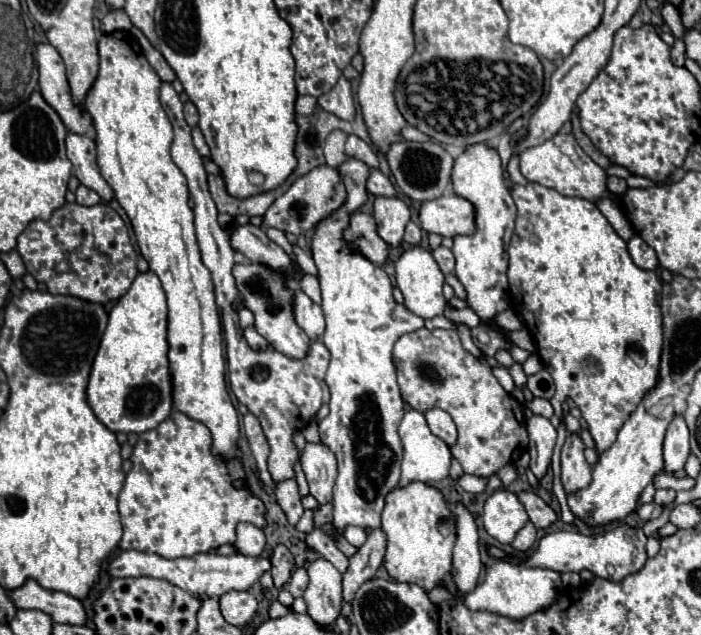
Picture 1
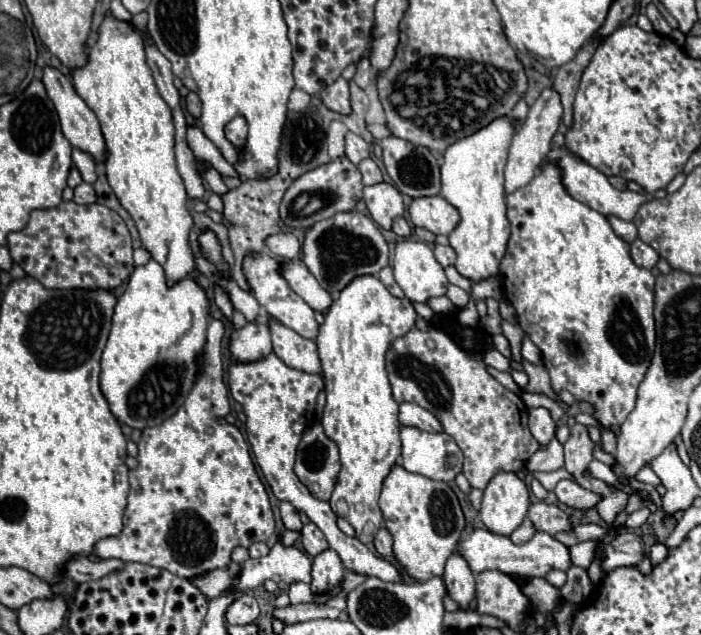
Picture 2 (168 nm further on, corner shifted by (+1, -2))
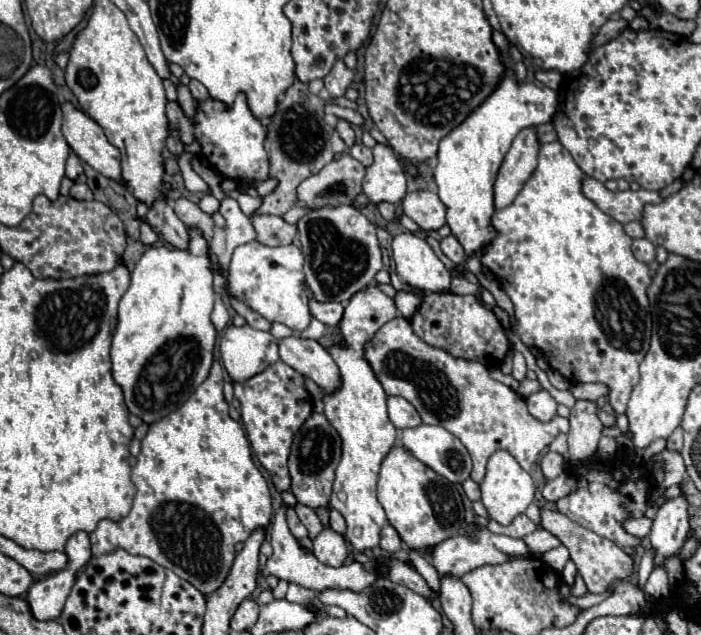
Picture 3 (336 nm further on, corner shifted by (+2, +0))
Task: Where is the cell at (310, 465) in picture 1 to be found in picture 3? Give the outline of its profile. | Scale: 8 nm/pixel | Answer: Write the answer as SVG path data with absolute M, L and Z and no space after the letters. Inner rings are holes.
M312 412L310 418L300 426L296 432L296 438L292 442L292 452L288 456L288 472L290 472L290 492L296 496L296 500L310 508L326 508L330 502L332 482L334 482L334 470L340 462L342 454L342 442L340 434L334 430L334 426L324 418L324 414Z

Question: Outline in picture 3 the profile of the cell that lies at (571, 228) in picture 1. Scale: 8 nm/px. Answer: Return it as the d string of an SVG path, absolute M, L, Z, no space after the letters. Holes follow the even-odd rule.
M550 142L550 144L542 144L540 152L538 152L538 166L534 170L534 174L528 178L528 182L524 184L524 188L520 190L520 194L516 196L516 200L504 208L494 212L492 216L492 228L496 230L496 236L492 242L488 242L482 248L480 260L482 264L494 272L496 280L502 284L502 288L506 290L506 294L510 296L512 304L514 304L514 316L516 316L516 332L522 338L522 342L526 346L536 346L540 352L544 352L544 358L548 360L548 364L558 370L566 380L570 382L602 382L606 386L610 386L610 404L614 406L616 414L624 414L626 412L626 404L628 398L632 394L632 384L638 384L638 364L642 362L642 358L648 352L650 346L650 326L652 326L652 318L650 318L650 308L648 308L648 298L646 298L646 288L650 286L650 270L644 262L638 262L632 254L632 238L624 232L624 226L620 222L616 222L612 216L604 214L592 200L588 200L582 192L582 182L584 182L586 174L580 170L580 166L574 162L574 158L570 156L570 152L560 146L560 142Z

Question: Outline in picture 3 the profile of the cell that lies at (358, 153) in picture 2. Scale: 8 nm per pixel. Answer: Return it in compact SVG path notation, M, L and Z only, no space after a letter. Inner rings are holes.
M338 120L338 124L336 124L336 132L338 132L340 138L346 142L346 146L352 146L352 144L356 142L356 138L354 138L354 130L352 130L352 126L350 126L346 120Z

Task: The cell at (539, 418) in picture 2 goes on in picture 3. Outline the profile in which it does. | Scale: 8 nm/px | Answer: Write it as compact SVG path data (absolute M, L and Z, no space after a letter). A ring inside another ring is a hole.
M540 388L534 394L530 394L526 398L526 404L528 404L528 412L532 416L536 416L538 420L542 420L542 422L552 420L554 414L556 414L556 400L544 388Z

